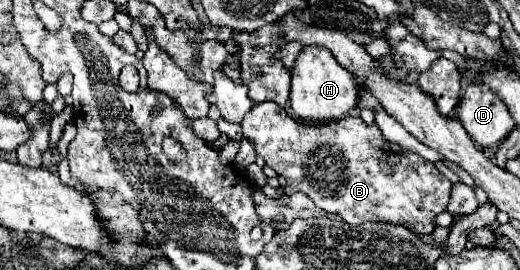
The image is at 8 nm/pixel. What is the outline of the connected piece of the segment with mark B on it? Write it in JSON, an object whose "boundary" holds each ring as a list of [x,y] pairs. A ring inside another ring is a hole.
{"boundary":[[[260,102],[254,104],[252,110],[244,116],[242,130],[244,136],[254,142],[256,154],[262,156],[270,168],[286,178],[286,194],[308,194],[318,208],[340,214],[350,226],[358,226],[366,220],[384,220],[392,224],[404,224],[414,232],[430,234],[436,228],[434,216],[446,210],[446,204],[450,200],[452,182],[440,170],[436,170],[432,162],[426,162],[422,156],[386,142],[378,126],[364,124],[360,116],[346,116],[340,122],[320,126],[304,126],[292,120],[284,108],[274,106],[274,102]]]}

